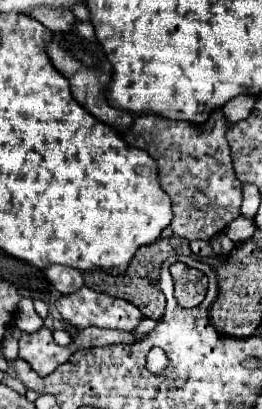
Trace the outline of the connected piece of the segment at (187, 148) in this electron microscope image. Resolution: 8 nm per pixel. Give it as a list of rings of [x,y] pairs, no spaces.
[[[215,110],[205,124],[169,122],[159,116],[137,116],[133,126],[123,130],[123,140],[139,150],[145,150],[157,162],[161,188],[173,202],[173,234],[187,240],[211,240],[221,234],[241,208],[243,184],[237,180],[225,140],[225,118]]]

